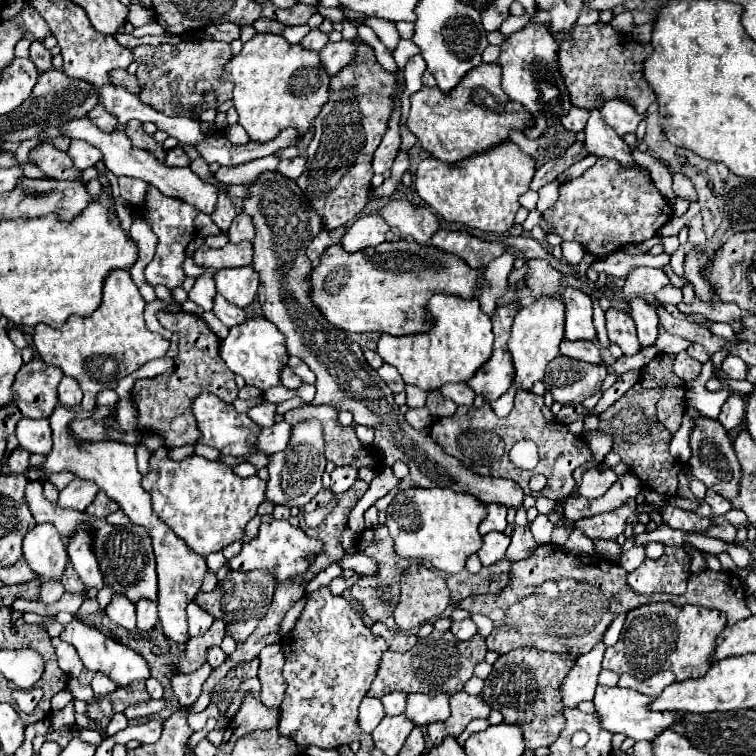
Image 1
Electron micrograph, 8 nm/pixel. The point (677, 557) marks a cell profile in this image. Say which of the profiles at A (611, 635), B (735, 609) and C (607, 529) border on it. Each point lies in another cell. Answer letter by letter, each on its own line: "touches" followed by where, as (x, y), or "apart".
A: apart
B: touches (685, 591)
C: apart

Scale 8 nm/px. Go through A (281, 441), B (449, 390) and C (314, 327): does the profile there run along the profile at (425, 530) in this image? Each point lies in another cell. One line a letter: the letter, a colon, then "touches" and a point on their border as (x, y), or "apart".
A: apart
B: apart
C: touches (454, 491)

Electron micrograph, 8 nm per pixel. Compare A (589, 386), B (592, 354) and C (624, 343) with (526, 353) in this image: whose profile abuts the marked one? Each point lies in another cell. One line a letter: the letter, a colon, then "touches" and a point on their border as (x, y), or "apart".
A: touches (546, 366)
B: touches (559, 346)
C: apart

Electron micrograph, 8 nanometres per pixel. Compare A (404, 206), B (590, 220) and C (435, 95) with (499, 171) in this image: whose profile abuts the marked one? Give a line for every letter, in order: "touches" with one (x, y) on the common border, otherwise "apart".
A: touches (434, 212)
B: apart
C: touches (467, 157)

